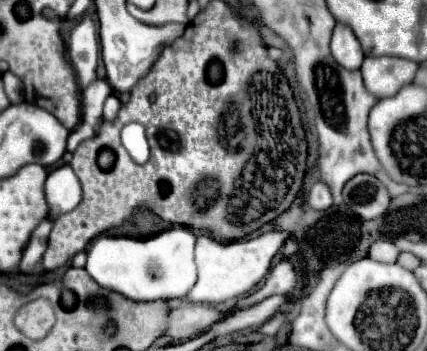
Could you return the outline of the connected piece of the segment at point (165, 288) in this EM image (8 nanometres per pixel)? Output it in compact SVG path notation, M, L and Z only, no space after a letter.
M174 226L150 238L100 238L100 240L96 238L88 248L86 270L100 286L108 290L118 290L120 294L136 302L148 302L148 300L160 300L160 298L166 298L166 300L182 298L196 284L194 242L196 242L196 234L186 226Z

